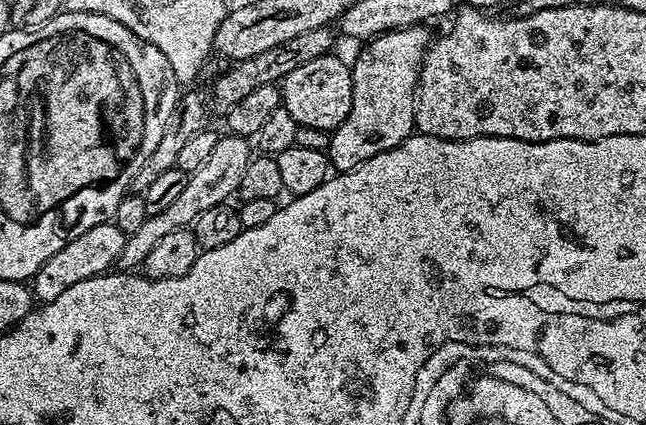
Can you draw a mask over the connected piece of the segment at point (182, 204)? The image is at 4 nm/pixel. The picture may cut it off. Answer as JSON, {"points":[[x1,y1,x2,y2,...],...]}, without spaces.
{"points":[[231,134,221,135,216,141,214,151,210,153,210,158,206,158,206,162,202,162,202,166,198,166,189,175,186,190,180,191,178,199,170,202,166,210,153,216,148,215,146,222,142,222,142,226,138,226,138,230,134,230,134,234,125,239,124,249,118,261,119,267,124,270,139,269,144,263,146,254,150,254,150,250,154,250,154,246,158,246,158,242,162,242,166,234,189,227,196,221,198,214,210,210,210,206,225,203,229,199,228,195,231,192,233,195,239,189,242,182,242,170,246,170,248,161,253,155,253,149,245,137]]}

